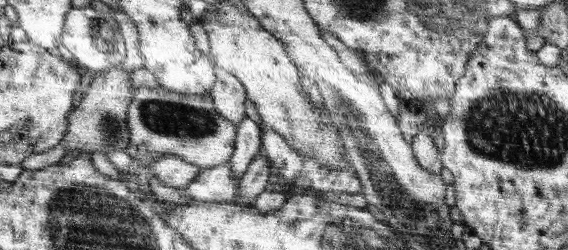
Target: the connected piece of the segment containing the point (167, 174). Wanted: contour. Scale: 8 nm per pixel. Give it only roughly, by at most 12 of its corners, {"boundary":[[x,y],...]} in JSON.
{"boundary":[[177,155],[150,163],[149,174],[181,190],[202,170]]}

